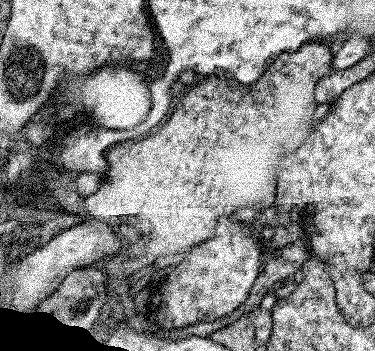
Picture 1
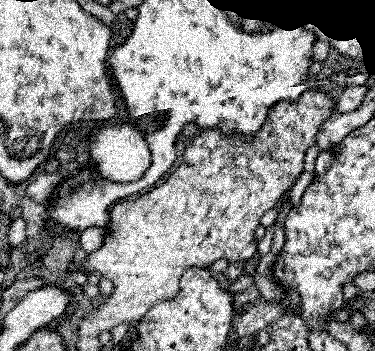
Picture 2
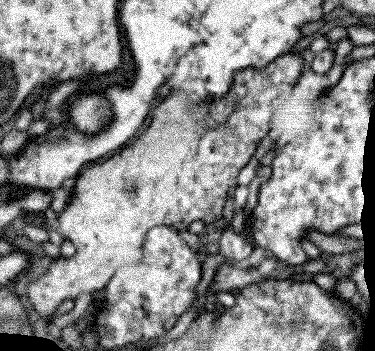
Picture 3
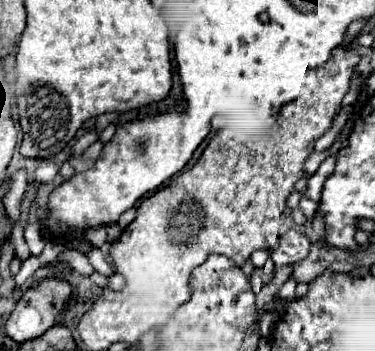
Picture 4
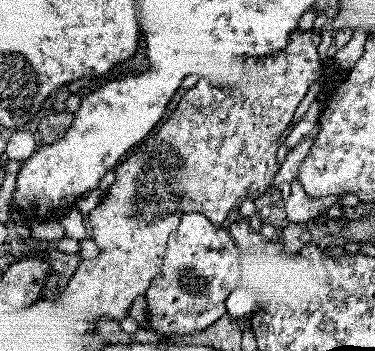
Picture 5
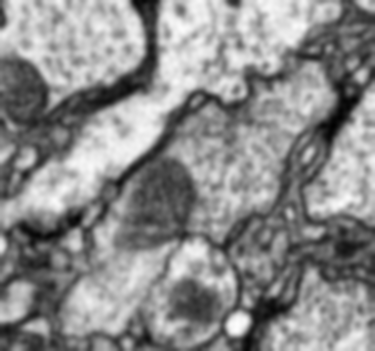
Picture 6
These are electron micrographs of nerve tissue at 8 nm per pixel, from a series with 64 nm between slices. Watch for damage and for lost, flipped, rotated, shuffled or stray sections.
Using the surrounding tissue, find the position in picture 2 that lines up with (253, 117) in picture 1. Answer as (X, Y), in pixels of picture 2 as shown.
(257, 166)

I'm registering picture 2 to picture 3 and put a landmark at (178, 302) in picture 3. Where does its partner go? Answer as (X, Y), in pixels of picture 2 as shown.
(209, 339)

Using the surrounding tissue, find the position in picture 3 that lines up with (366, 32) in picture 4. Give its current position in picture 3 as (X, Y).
(310, 36)

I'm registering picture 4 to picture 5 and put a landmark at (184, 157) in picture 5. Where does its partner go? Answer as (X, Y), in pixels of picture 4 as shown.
(207, 196)

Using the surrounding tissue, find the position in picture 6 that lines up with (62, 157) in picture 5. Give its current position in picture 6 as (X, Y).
(67, 172)

